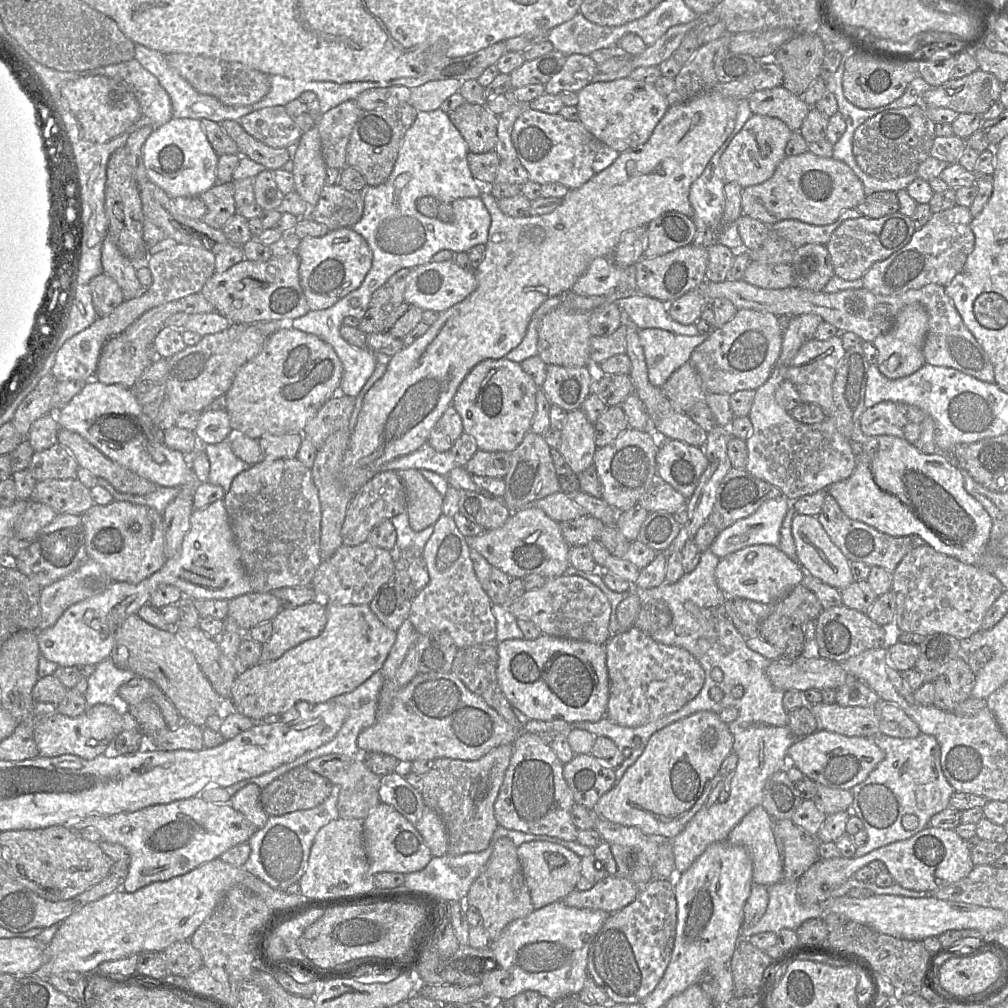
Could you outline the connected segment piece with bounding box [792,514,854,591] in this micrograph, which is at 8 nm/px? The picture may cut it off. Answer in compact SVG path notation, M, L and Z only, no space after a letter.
M795 514L792 520L792 535L796 548L796 560L813 577L840 591L854 582L849 560L833 544L816 516Z

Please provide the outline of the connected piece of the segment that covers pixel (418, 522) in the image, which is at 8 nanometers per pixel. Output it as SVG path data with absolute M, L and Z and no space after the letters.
M417 469L395 471L407 495L406 513L415 532L434 525L442 514L443 497Z

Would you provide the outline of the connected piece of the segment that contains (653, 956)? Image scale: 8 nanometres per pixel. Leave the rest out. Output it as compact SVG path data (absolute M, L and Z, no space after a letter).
M675 878L653 879L642 886L635 900L610 914L595 936L589 953L587 971L594 982L616 1004L642 1002L660 982L673 950L677 901Z

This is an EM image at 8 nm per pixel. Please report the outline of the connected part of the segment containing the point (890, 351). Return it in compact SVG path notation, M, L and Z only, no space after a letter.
M920 304L905 306L897 315L893 327L872 342L878 351L877 367L880 372L888 379L898 379L919 370L926 363L923 346L927 331L928 314L925 308Z

